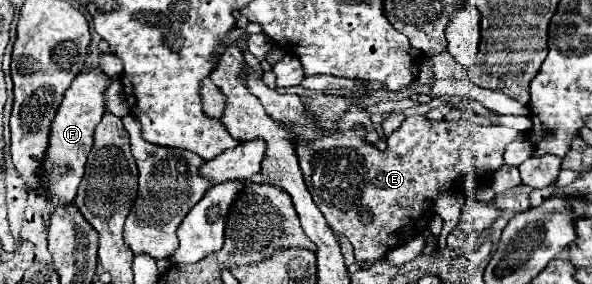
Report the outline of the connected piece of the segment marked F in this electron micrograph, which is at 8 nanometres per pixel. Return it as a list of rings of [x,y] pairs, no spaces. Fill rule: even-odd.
[[[99,68],[79,72],[79,76],[75,76],[71,86],[67,88],[63,102],[59,104],[59,112],[55,114],[55,120],[51,122],[47,160],[43,162],[41,190],[47,194],[53,210],[59,206],[71,206],[77,196],[77,186],[85,172],[87,154],[93,146],[93,130],[99,124],[101,116],[107,112],[105,90],[107,90],[109,82],[111,82],[109,76],[105,76]]]

